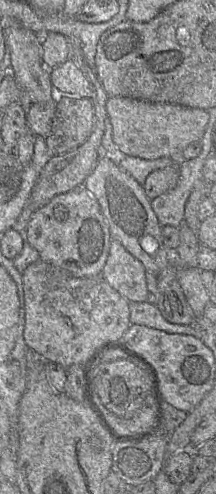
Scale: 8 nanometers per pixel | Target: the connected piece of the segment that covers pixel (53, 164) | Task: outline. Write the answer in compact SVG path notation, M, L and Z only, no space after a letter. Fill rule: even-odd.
M69 38L67 40L70 47L69 58L83 72L94 87L94 96L92 99L95 111L94 125L91 135L84 144L65 154L53 156L46 163L30 193L28 204L31 206L31 212L34 212L46 205L54 196L71 191L79 186L83 186L84 181L93 171L100 156L102 155L101 141L105 130L105 120L108 117L106 112L108 95L96 76L96 73L86 63L80 40L77 38Z

